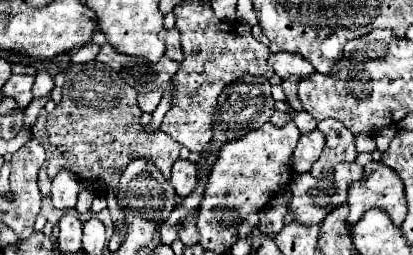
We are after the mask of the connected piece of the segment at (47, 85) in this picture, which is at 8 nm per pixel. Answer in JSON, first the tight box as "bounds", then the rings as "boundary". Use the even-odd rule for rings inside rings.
{"bounds":[33,72,53,98],"boundary":[[[39,72],[35,76],[35,84],[33,84],[33,98],[45,98],[49,96],[49,92],[53,90],[53,76],[49,72]]]}

